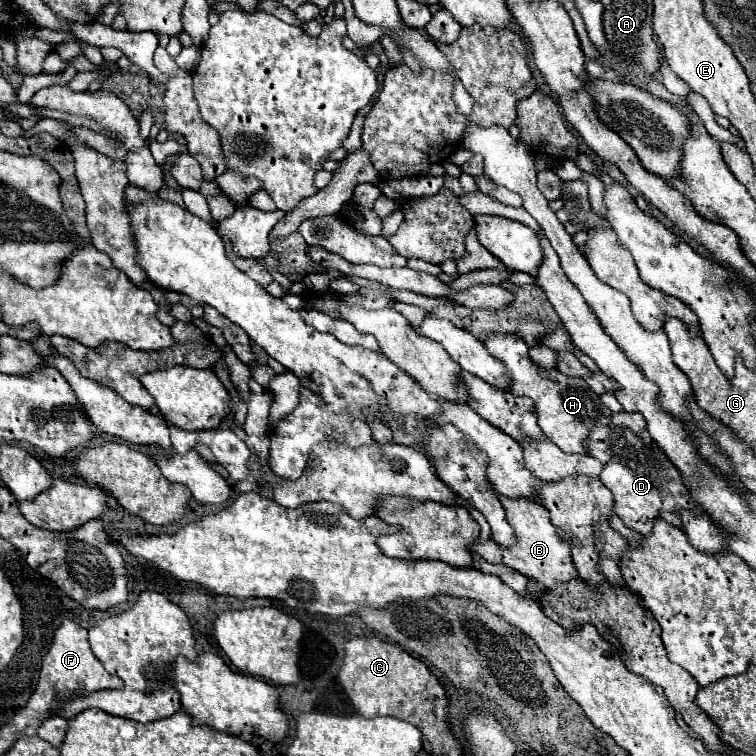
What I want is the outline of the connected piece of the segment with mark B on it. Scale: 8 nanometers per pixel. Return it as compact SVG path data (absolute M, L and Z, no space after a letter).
M499 495L499 501L503 503L503 509L507 511L507 521L509 525L515 529L517 535L517 543L509 549L501 549L499 545L495 545L491 539L485 543L475 543L473 551L479 553L483 559L487 559L489 563L501 563L511 567L513 571L535 579L537 583L541 583L545 589L555 589L561 583L567 583L569 579L579 577L577 569L573 565L571 559L571 543L563 541L559 529L555 525L551 525L549 519L549 511L535 501L525 501L525 499L507 499L505 495Z

